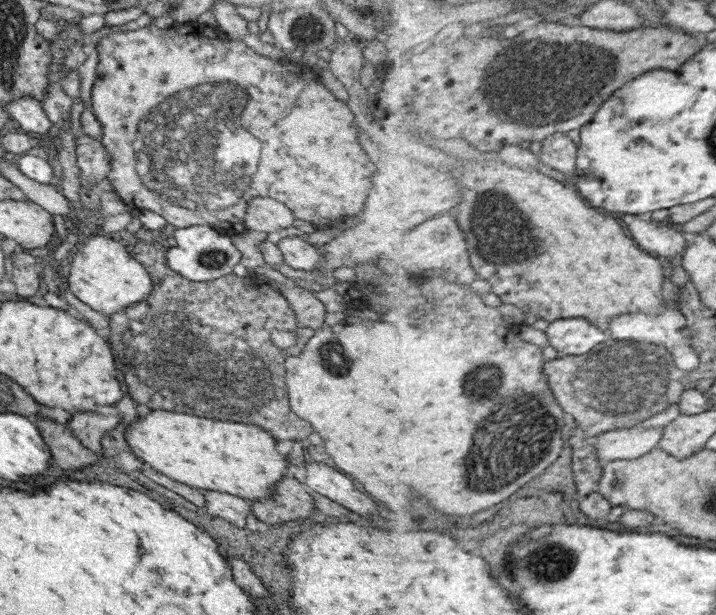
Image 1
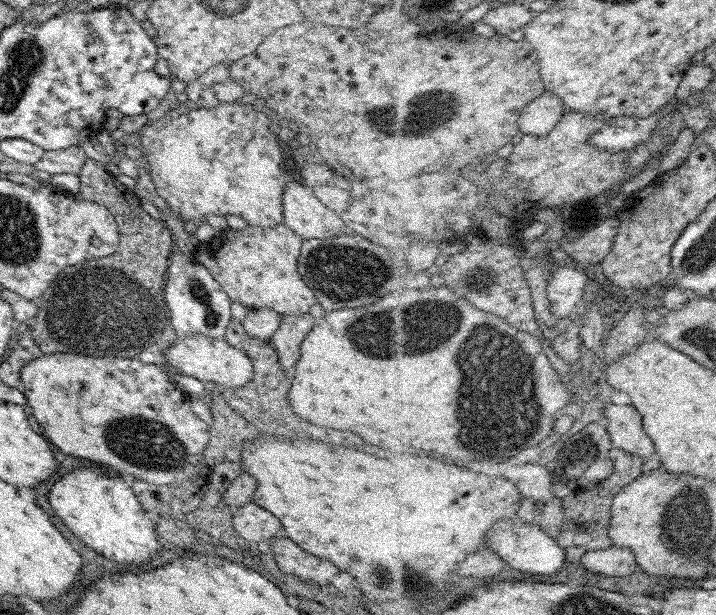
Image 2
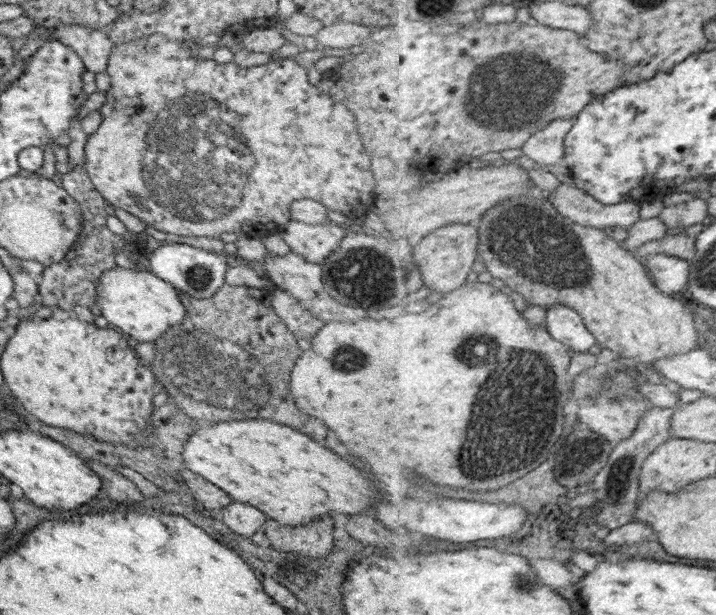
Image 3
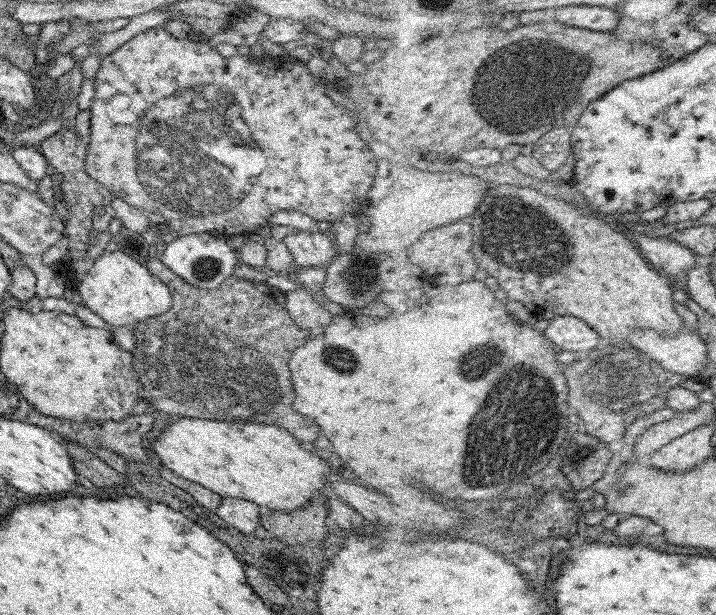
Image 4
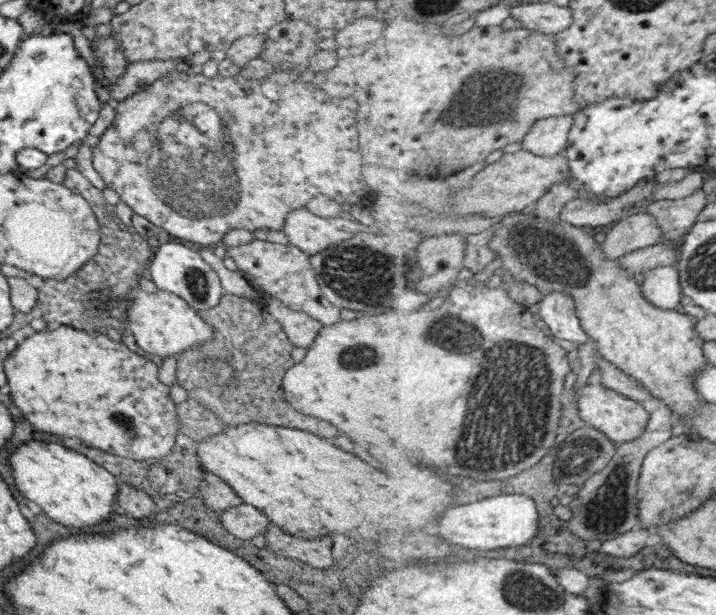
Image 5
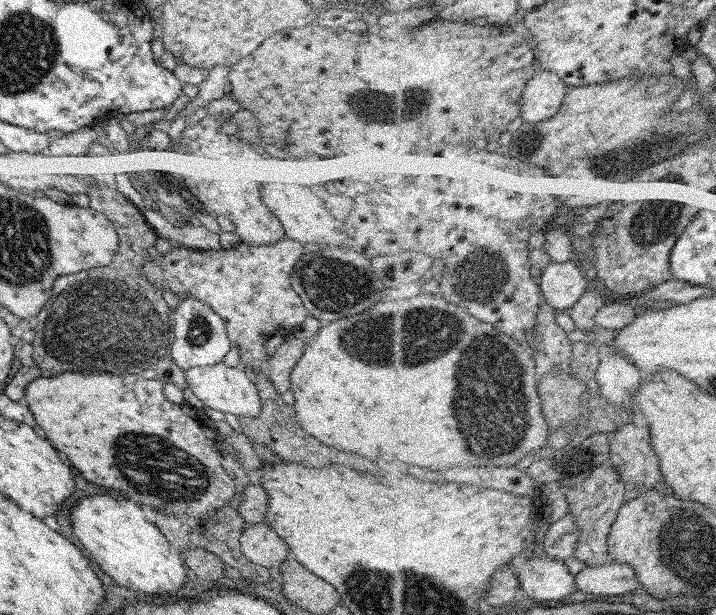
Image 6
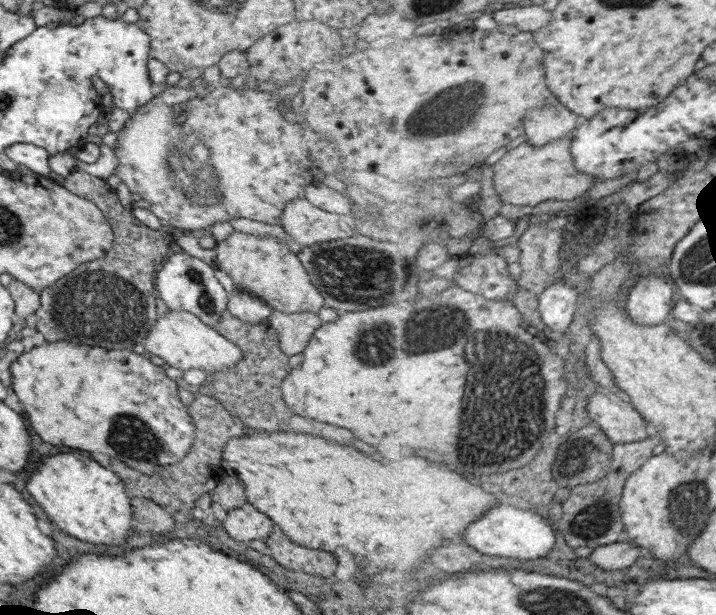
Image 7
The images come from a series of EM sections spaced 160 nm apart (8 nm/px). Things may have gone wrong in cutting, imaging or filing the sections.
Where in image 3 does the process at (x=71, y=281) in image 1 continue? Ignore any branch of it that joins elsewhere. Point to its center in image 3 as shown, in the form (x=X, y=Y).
(x=139, y=304)

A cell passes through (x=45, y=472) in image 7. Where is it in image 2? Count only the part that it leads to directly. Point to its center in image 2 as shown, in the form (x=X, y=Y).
(x=104, y=513)

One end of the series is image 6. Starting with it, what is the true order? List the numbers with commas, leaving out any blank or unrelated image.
6, 2, 7, 5, 3, 4, 1

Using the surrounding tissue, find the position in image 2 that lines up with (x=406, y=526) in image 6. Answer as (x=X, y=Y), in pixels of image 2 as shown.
(x=407, y=505)

